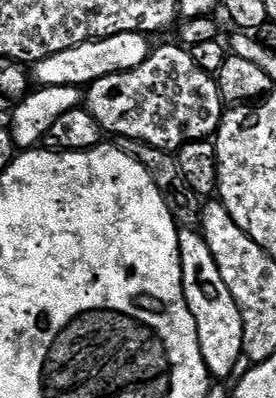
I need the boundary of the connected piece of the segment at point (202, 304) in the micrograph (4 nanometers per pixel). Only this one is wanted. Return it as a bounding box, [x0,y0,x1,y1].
[180,229,245,380]

